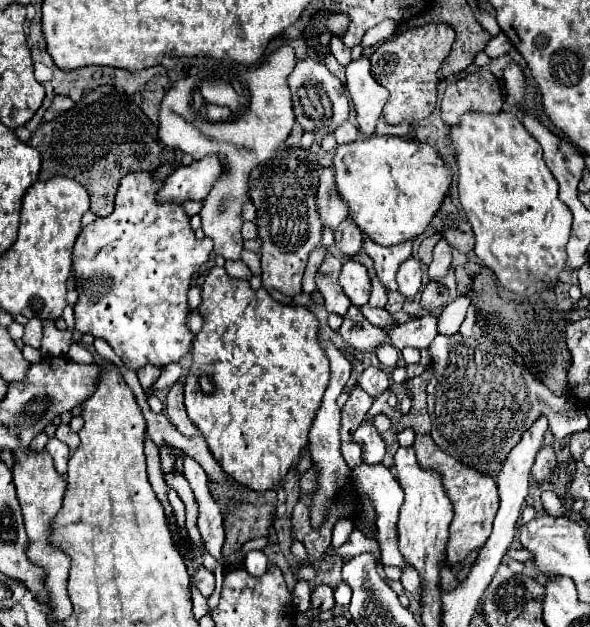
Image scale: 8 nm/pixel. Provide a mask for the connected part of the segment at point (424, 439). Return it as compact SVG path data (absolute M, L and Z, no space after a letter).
M417 434L413 446L417 450L417 460L421 466L443 474L443 486L455 508L455 516L453 516L453 522L449 528L449 564L461 562L469 552L481 548L491 534L493 518L499 508L497 484L491 476L485 476L467 466L461 466L455 458L451 458L443 450L439 450L439 446L427 434Z

